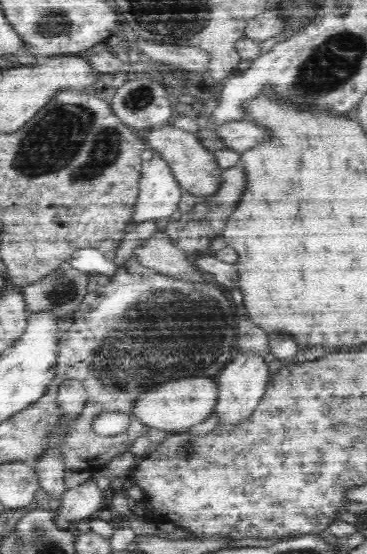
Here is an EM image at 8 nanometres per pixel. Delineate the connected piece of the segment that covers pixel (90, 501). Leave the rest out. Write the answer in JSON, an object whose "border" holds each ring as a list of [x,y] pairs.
{"border":[[[95,476],[65,490],[62,496],[62,505],[55,512],[56,523],[61,528],[67,529],[68,525],[74,521],[106,513],[107,510],[101,500],[101,492],[102,489]]]}

